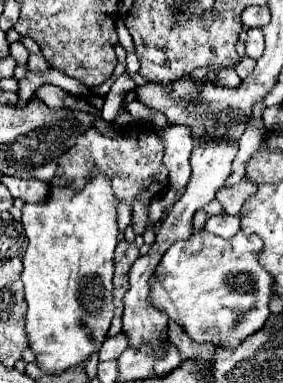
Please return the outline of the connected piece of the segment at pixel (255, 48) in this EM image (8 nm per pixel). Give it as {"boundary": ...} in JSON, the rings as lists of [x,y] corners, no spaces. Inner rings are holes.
{"boundary":[[[250,28],[248,32],[248,42],[246,42],[246,56],[258,60],[264,52],[264,40],[262,40],[262,30],[260,28]]]}

